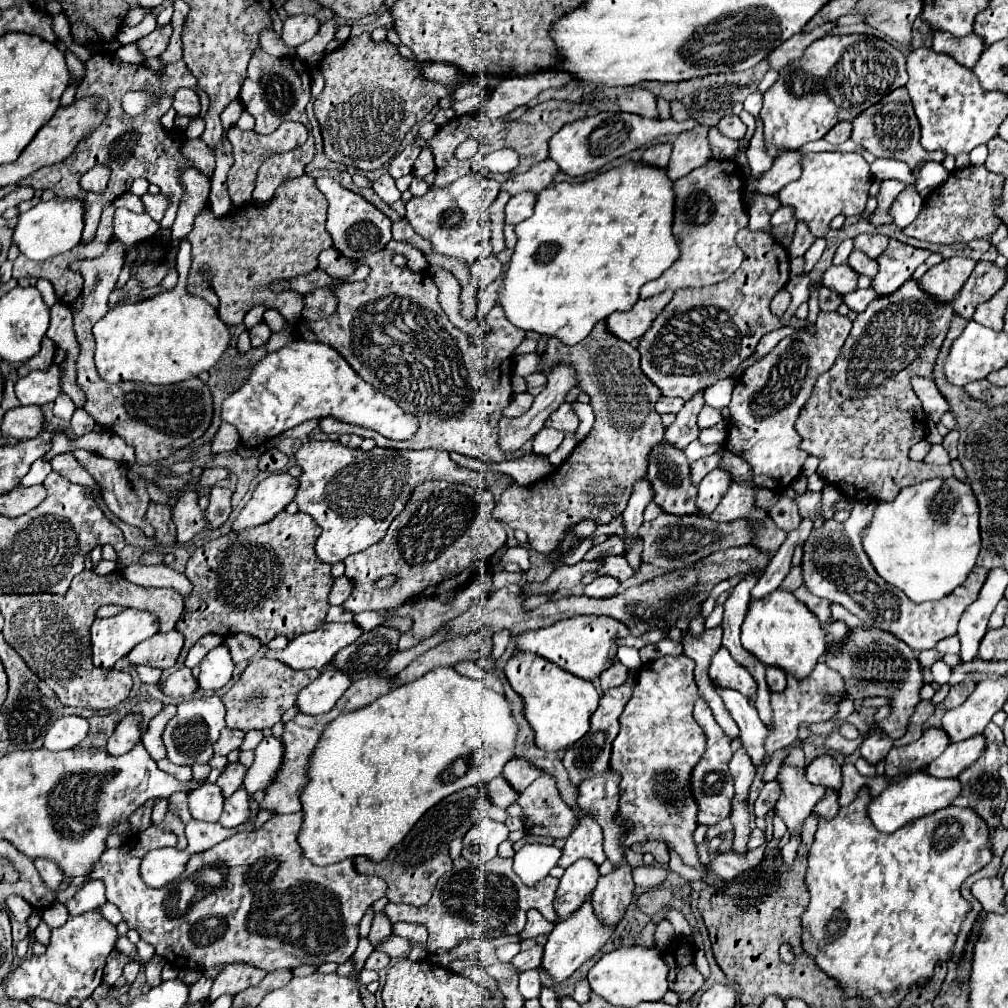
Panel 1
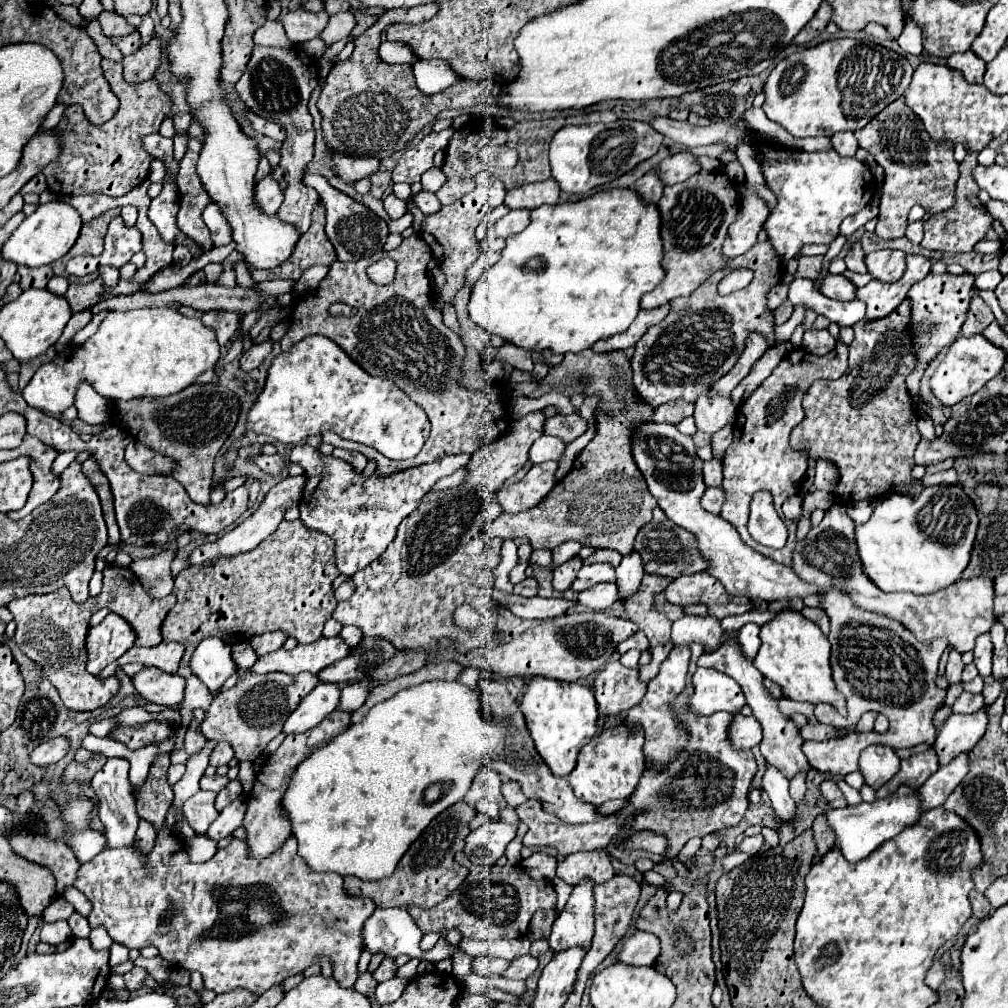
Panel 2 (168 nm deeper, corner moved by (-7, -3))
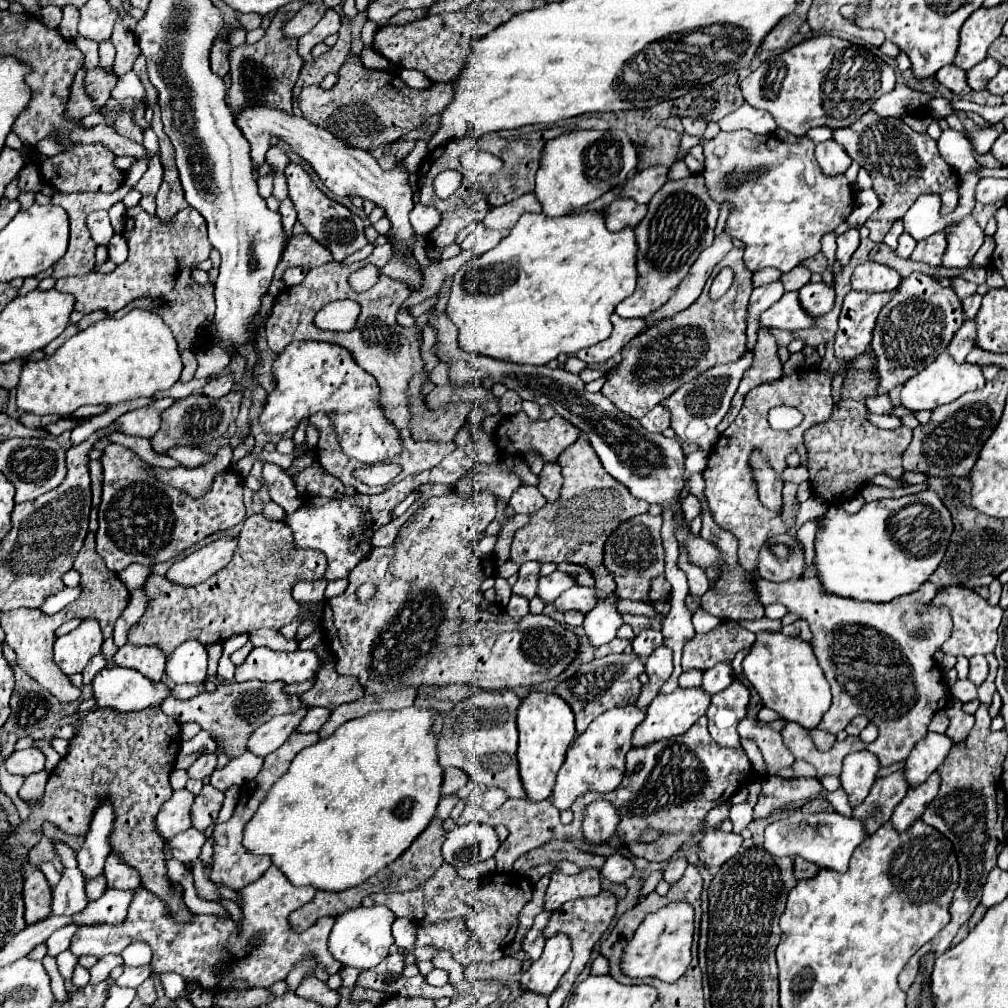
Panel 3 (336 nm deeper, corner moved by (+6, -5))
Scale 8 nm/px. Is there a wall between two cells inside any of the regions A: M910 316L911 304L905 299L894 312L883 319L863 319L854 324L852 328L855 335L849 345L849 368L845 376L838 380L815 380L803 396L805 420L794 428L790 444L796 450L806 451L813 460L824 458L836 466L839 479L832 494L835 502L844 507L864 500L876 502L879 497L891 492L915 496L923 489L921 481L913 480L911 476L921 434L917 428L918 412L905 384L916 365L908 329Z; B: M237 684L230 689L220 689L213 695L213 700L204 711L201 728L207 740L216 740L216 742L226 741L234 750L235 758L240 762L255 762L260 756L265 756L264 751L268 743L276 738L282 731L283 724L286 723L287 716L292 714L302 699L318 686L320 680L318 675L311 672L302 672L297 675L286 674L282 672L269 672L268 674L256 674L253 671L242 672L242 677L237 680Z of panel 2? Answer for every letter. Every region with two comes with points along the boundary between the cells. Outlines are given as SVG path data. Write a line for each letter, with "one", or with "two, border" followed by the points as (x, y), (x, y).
A: one
B: one

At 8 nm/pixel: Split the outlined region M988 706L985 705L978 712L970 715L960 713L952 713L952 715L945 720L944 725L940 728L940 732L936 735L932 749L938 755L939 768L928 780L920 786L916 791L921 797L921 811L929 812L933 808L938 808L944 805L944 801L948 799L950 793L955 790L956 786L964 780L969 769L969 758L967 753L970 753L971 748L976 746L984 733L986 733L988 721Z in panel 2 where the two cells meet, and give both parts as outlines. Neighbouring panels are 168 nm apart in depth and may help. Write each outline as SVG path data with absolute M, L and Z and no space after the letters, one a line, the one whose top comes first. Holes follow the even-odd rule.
M988 706L970 715L952 713L936 735L932 749L938 755L939 766L949 764L961 753L970 753L984 733L988 721Z
M961 753L945 766L939 766L938 771L929 776L920 789L916 790L921 797L922 813L944 805L950 793L964 780L968 769L967 753Z

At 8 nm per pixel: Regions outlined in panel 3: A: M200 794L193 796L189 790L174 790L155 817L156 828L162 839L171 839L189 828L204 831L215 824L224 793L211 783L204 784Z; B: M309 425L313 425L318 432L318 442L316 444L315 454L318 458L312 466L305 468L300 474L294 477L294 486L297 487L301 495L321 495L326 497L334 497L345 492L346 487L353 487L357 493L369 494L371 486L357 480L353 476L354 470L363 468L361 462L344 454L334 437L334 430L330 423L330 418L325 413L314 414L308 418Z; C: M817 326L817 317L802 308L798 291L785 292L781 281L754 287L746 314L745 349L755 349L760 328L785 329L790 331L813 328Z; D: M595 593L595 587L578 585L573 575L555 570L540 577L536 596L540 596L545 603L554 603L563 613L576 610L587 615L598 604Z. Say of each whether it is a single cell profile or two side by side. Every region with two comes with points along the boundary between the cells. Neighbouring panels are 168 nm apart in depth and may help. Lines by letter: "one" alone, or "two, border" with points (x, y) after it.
A: two, border (195, 797), (191, 806), (192, 826)
B: two, border (318, 460), (332, 473), (346, 486)
C: two, border (785, 292), (759, 317), (759, 325), (761, 327)
D: two, border (577, 585), (569, 587), (554, 603)

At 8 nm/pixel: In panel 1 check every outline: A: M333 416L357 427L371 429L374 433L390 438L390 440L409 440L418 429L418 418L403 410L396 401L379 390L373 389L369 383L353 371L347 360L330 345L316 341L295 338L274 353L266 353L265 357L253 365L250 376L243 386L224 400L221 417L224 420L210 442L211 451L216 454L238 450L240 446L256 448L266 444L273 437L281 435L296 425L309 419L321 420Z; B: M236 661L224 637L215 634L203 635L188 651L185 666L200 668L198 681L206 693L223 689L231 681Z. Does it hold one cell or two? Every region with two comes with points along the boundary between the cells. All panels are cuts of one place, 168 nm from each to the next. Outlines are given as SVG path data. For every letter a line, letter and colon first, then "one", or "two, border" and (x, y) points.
A: two, border (223, 421), (229, 422), (234, 427), (239, 436), (240, 445)
B: two, border (223, 642), (217, 644), (200, 661), (199, 665)

